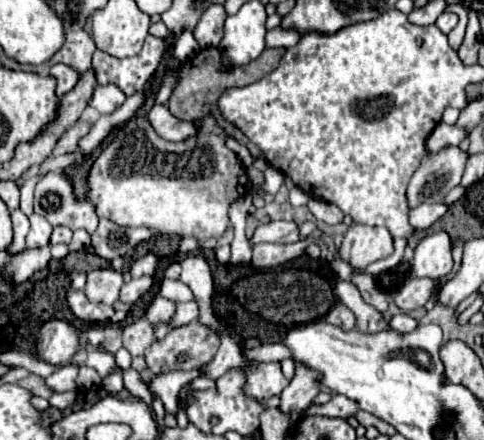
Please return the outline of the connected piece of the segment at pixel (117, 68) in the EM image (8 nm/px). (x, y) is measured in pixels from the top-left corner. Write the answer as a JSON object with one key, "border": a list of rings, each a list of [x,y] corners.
{"border":[[[147,35],[139,55],[117,59],[105,51],[93,53],[93,73],[99,85],[117,85],[125,95],[141,91],[157,71],[165,51],[165,41]]]}

